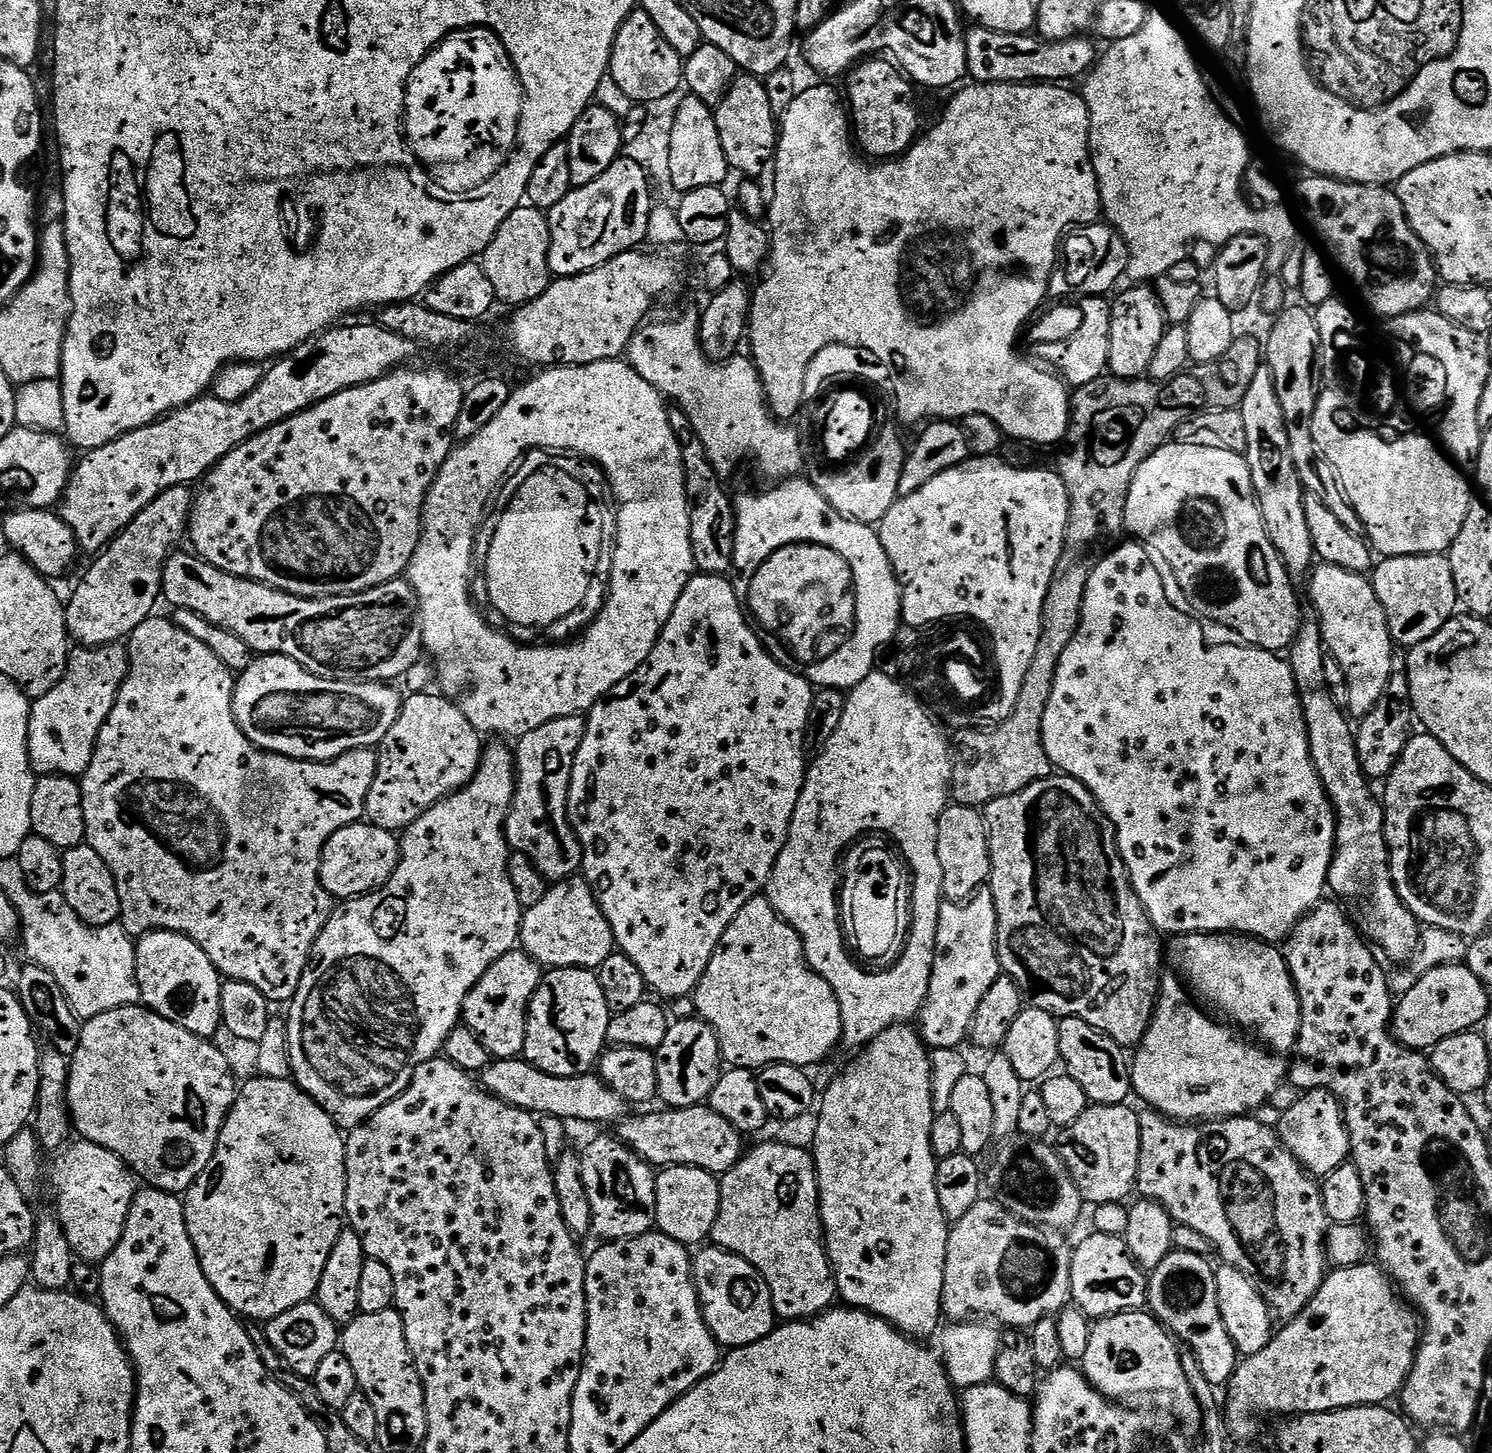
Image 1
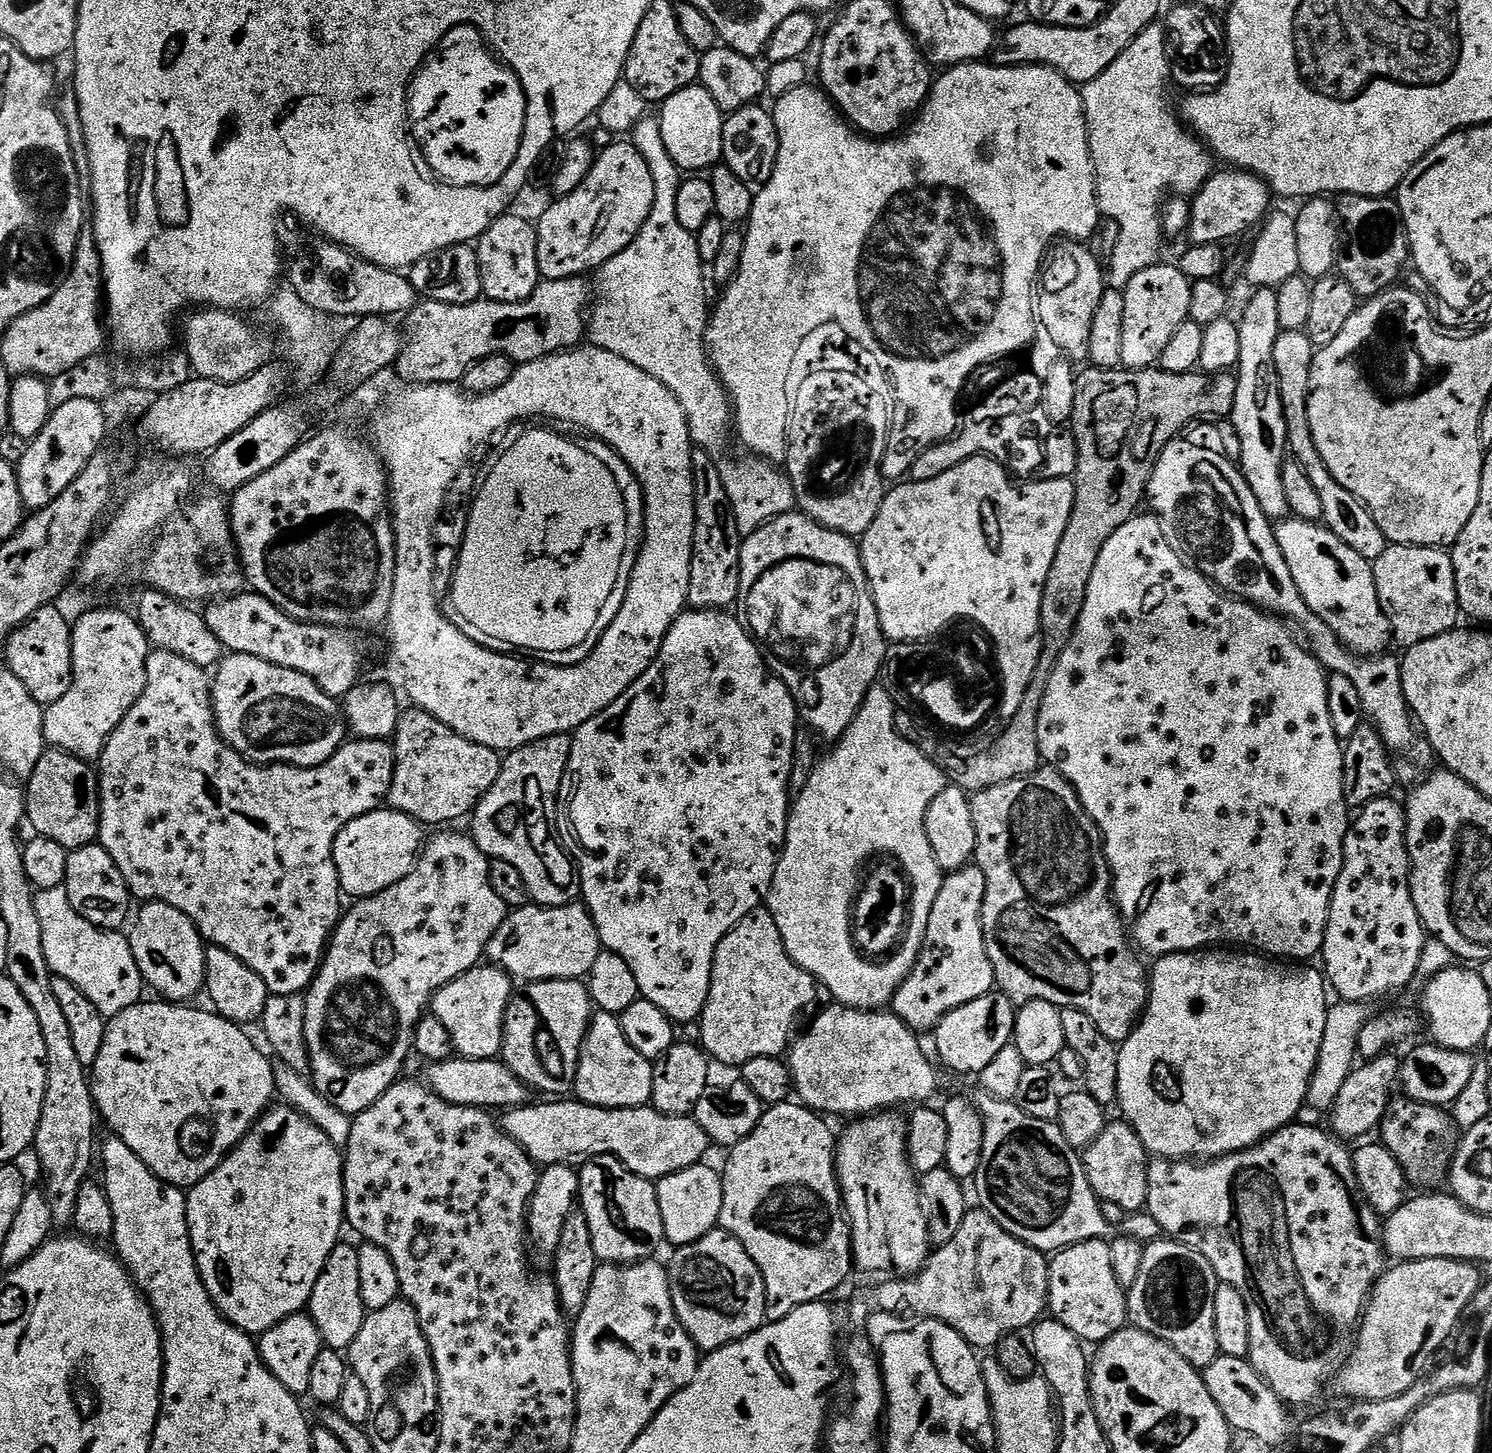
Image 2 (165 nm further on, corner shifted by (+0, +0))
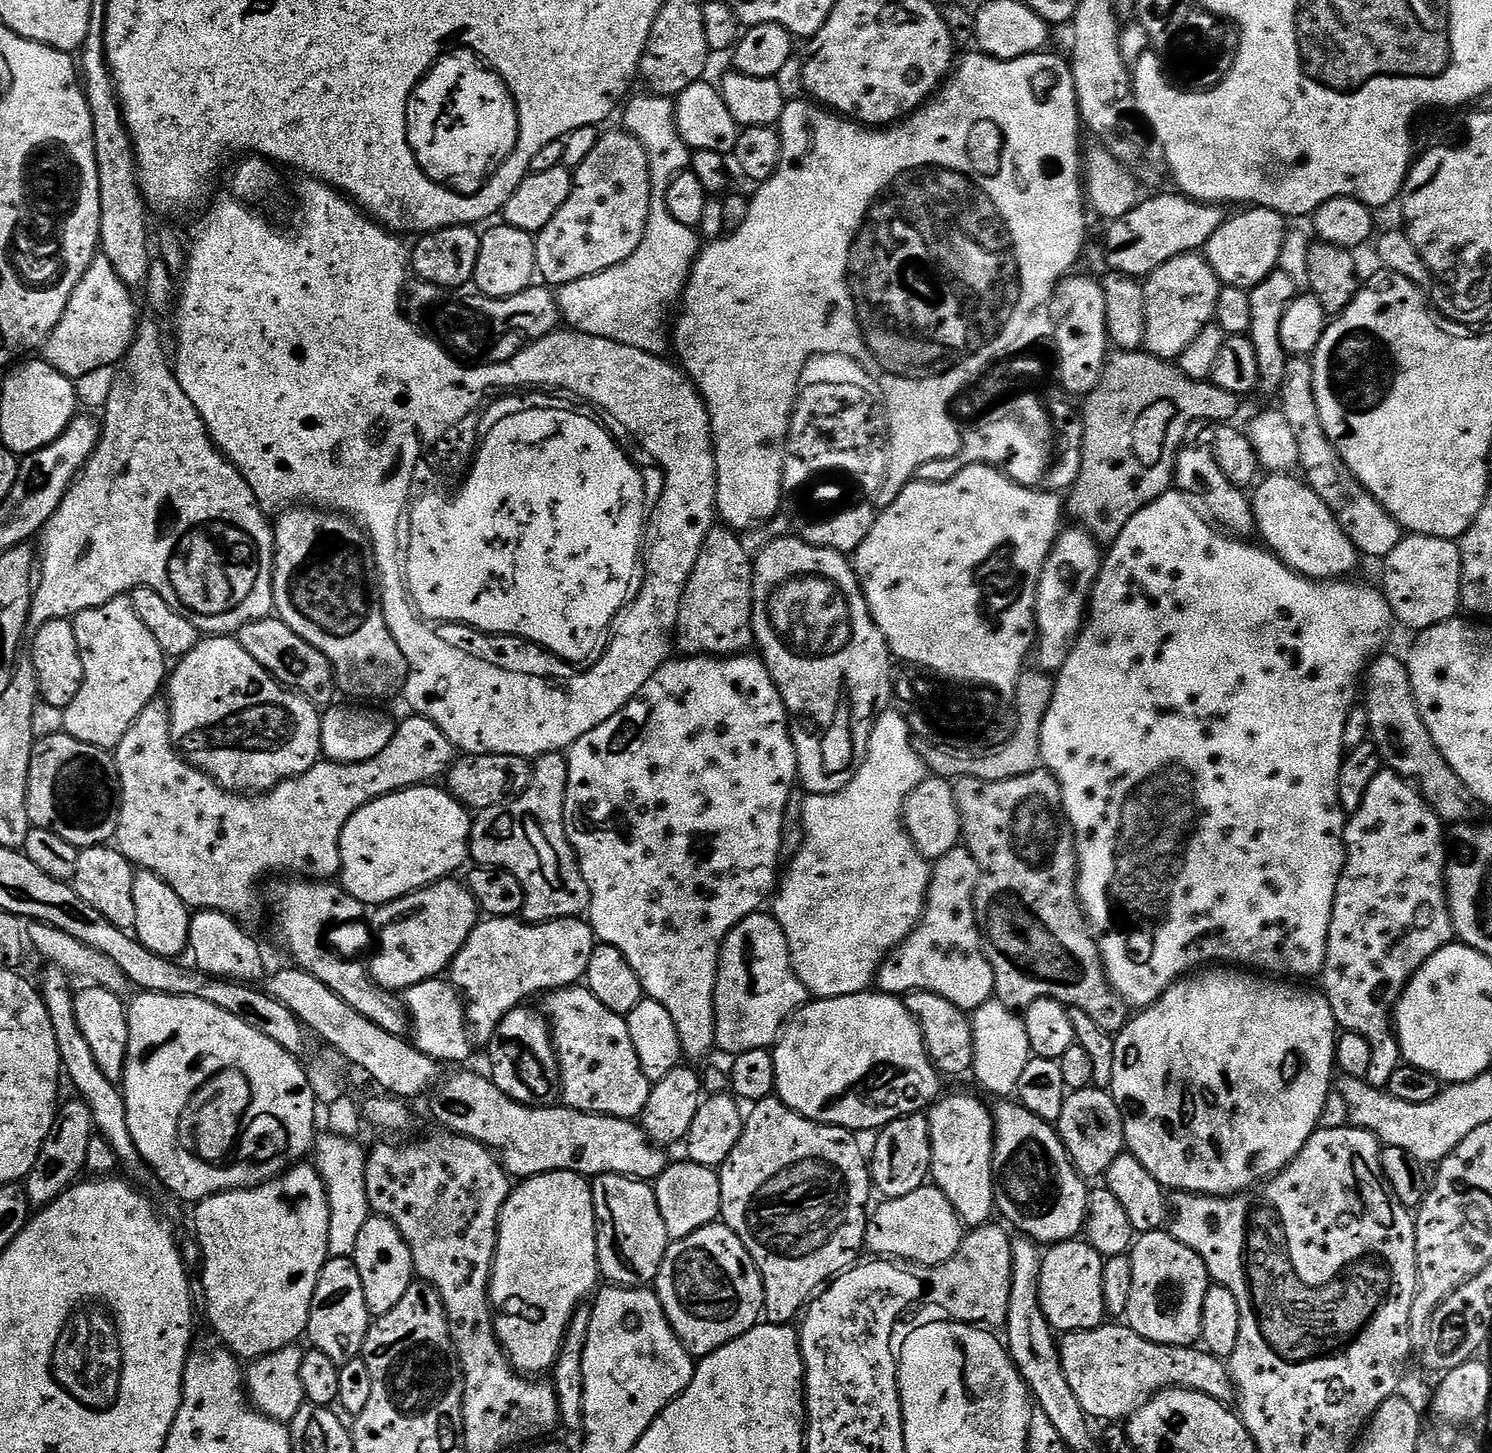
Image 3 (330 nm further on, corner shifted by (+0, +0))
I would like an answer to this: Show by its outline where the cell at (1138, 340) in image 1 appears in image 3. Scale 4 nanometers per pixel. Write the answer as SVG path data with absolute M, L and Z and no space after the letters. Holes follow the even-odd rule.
M1189 254L1187 256L1176 256L1170 262L1166 262L1152 275L1143 281L1144 297L1146 298L1146 334L1144 335L1143 347L1152 356L1169 362L1179 361L1182 350L1202 334L1207 324L1213 323L1218 306L1218 294L1222 287L1214 270L1208 265L1207 260L1200 254Z

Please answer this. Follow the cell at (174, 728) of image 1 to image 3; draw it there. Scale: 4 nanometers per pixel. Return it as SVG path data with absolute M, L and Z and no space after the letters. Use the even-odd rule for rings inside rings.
M153 702L148 704L146 710L142 710L140 717L130 726L130 730L126 730L122 742L114 750L116 769L120 775L120 817L114 837L115 847L119 848L124 857L137 869L153 872L158 878L162 878L162 882L166 882L166 886L170 886L170 890L174 890L174 894L178 894L178 898L182 898L182 902L188 905L189 909L224 912L233 918L243 918L242 916L248 916L255 910L256 883L267 872L292 872L288 874L296 878L311 878L321 882L331 881L340 871L340 835L348 819L359 808L374 802L378 798L388 796L391 792L401 792L404 788L414 788L427 785L429 782L439 781L436 779L439 776L441 779L458 759L457 748L452 745L450 738L446 738L446 734L442 734L442 730L438 730L438 726L433 720L427 720L425 716L415 714L409 715L409 717L409 720L399 721L395 725L395 732L389 745L380 754L374 755L374 758L370 758L368 761L360 761L357 764L317 762L314 767L303 772L301 776L295 776L293 780L284 780L278 787L271 788L269 792L237 794L224 791L215 780L211 780L199 768L192 767L191 763L177 751L172 742L172 734L168 730L167 703Z

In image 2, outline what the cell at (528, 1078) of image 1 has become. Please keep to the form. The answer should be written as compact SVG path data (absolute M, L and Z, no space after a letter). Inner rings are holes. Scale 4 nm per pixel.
M453 1055L451 1060L437 1060L429 1063L426 1083L438 1098L450 1102L454 1106L482 1108L485 1110L507 1110L522 1108L530 1100L528 1085L510 1070L503 1059L465 1060L464 1057Z

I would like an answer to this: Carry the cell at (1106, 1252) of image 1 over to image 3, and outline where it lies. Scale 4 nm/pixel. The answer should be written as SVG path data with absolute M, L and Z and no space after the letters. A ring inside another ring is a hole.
M1083 1239L1064 1240L1044 1252L1040 1301L1042 1310L1057 1333L1067 1334L1098 1328L1105 1323L1102 1270L1105 1257L1099 1256Z

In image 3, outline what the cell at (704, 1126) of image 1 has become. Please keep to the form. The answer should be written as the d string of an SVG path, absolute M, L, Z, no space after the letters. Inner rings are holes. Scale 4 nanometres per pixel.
M452 1070L436 1081L431 1089L432 1116L447 1130L458 1136L465 1136L474 1142L484 1144L500 1158L509 1177L527 1178L541 1176L547 1172L576 1172L585 1178L602 1174L630 1176L634 1180L655 1182L668 1169L670 1157L663 1147L651 1143L639 1123L623 1120L617 1116L599 1116L593 1112L579 1112L563 1106L531 1108L512 1100L487 1075L479 1076L468 1070Z

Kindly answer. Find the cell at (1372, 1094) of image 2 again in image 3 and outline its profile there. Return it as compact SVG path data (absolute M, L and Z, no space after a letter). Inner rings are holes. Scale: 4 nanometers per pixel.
M1381 770L1378 778L1370 782L1370 790L1366 790L1366 798L1362 798L1362 806L1347 821L1344 830L1344 847L1346 849L1346 859L1344 861L1344 872L1338 882L1338 890L1334 898L1332 907L1332 921L1328 931L1328 949L1326 950L1326 962L1322 973L1322 991L1324 996L1330 1002L1330 1010L1334 1014L1337 1025L1344 1032L1357 1032L1362 1034L1370 1042L1372 1057L1370 1058L1370 1070L1366 1080L1375 1088L1381 1090L1387 1089L1390 1077L1393 1076L1394 1070L1398 1070L1402 1063L1400 1054L1400 1044L1396 1040L1394 1031L1393 1016L1396 1004L1403 994L1404 988L1408 985L1408 979L1416 973L1438 950L1442 950L1446 945L1453 943L1454 933L1452 930L1452 919L1448 909L1448 893L1444 891L1444 836L1446 840L1446 828L1439 818L1436 817L1436 811L1426 803L1424 797L1419 791L1404 777L1399 776L1397 772L1391 770Z

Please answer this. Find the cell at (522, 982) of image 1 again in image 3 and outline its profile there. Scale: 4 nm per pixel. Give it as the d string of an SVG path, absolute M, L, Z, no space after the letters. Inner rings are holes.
M444 978L423 980L403 989L402 999L412 1019L411 1039L416 1048L441 1065L464 1066L472 1056L474 1045L466 1031L466 1001L454 985Z

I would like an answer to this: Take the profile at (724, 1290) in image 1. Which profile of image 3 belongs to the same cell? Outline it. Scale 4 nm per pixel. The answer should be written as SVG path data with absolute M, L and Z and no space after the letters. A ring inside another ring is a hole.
M717 1222L715 1224L707 1224L702 1230L698 1230L694 1234L690 1234L681 1240L673 1240L669 1243L666 1254L662 1258L662 1266L660 1273L654 1281L654 1291L660 1297L666 1318L670 1322L670 1326L676 1332L677 1338L684 1344L684 1349L692 1353L693 1357L703 1358L709 1356L714 1350L718 1350L722 1346L726 1346L726 1342L734 1342L734 1338L738 1338L742 1334L746 1334L755 1324L761 1323L762 1313L764 1310L764 1283L760 1277L758 1266L754 1262L754 1258L746 1250L746 1246L742 1242L742 1238L738 1238L738 1234L734 1234L734 1230L730 1230L723 1224Z

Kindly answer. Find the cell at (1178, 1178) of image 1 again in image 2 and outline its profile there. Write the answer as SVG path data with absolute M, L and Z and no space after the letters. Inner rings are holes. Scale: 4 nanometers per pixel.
M1295 1122L1288 1125L1287 1128L1278 1130L1272 1136L1267 1136L1260 1144L1256 1144L1253 1148L1247 1148L1241 1152L1235 1152L1229 1156L1221 1156L1218 1160L1209 1160L1207 1162L1185 1162L1183 1160L1166 1160L1163 1158L1156 1158L1149 1163L1148 1166L1148 1202L1146 1205L1146 1212L1153 1216L1154 1221L1164 1231L1164 1236L1178 1241L1180 1244L1190 1246L1198 1254L1202 1254L1202 1258L1206 1258L1206 1262L1210 1262L1210 1266L1214 1266L1216 1277L1220 1279L1222 1284L1229 1284L1234 1286L1234 1290L1238 1290L1238 1294L1242 1294L1242 1298L1246 1302L1246 1310L1250 1314L1250 1350L1246 1357L1248 1363L1254 1366L1254 1370L1261 1376L1267 1384L1272 1387L1274 1394L1278 1394L1278 1398L1283 1400L1289 1406L1295 1404L1308 1404L1320 1392L1320 1387L1327 1382L1328 1379L1335 1377L1337 1373L1343 1369L1344 1363L1352 1354L1354 1341L1358 1335L1360 1321L1364 1314L1364 1309L1372 1295L1372 1288L1375 1286L1376 1281L1384 1275L1386 1271L1386 1253L1384 1242L1382 1239L1382 1220L1377 1216L1376 1211L1368 1205L1368 1200L1362 1194L1362 1190L1358 1186L1358 1178L1354 1174L1354 1162L1352 1161L1352 1152L1347 1148L1331 1131L1325 1130L1323 1127L1311 1128L1310 1126L1302 1126Z

